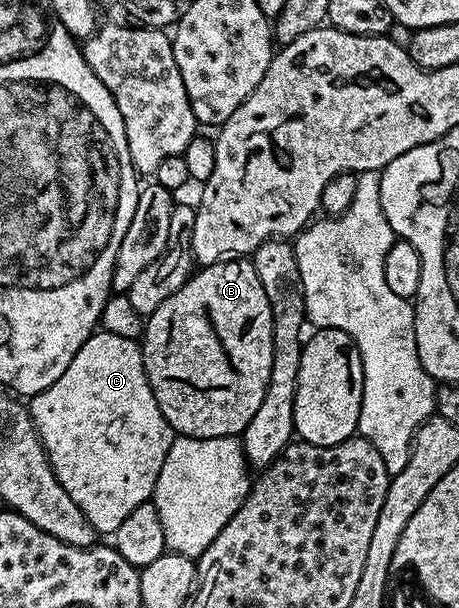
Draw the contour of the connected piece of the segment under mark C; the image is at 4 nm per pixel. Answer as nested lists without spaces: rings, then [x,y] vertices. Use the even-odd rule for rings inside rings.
[[[95,330],[88,341],[80,345],[76,357],[72,357],[72,365],[68,365],[48,389],[29,400],[28,410],[60,485],[64,485],[68,497],[80,505],[95,532],[112,533],[120,529],[124,517],[153,496],[156,477],[160,477],[160,468],[164,466],[164,457],[168,457],[176,433],[160,413],[160,405],[156,405],[138,339]]]

